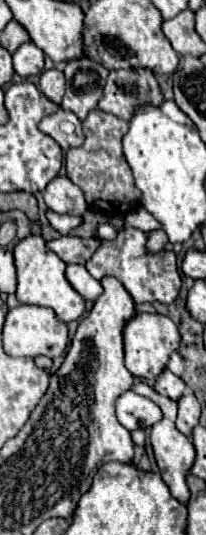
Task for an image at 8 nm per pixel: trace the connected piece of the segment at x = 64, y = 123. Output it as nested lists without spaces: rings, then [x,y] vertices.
[[[59,107],[55,113],[43,117],[43,121],[39,123],[39,129],[53,137],[63,151],[71,149],[71,147],[79,147],[85,139],[83,131],[81,131],[81,121],[77,119],[75,113]]]

